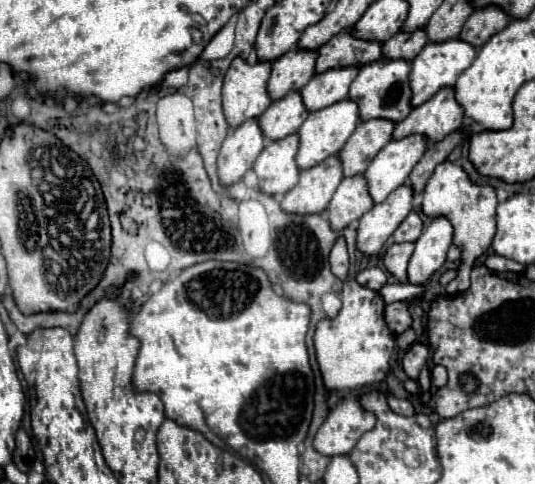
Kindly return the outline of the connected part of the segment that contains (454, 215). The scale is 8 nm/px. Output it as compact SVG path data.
M443 161L435 167L431 179L423 189L421 209L427 217L445 217L453 225L453 245L461 249L461 265L457 277L447 285L447 293L461 293L469 285L469 273L475 261L487 253L495 235L495 207L497 197L493 187L477 187L469 181L467 173L461 167L455 167L451 161Z

